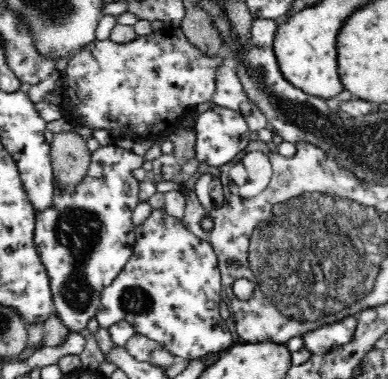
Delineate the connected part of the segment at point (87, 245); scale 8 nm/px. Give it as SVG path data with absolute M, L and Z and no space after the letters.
M116 144L105 145L92 153L89 174L77 194L55 193L55 206L43 216L37 216L34 230L34 245L47 270L52 290L52 300L59 316L70 330L86 326L100 307L103 289L113 282L132 258L136 245L136 229L132 212L140 204L140 182L133 177L133 170L142 168L143 156L119 148Z

